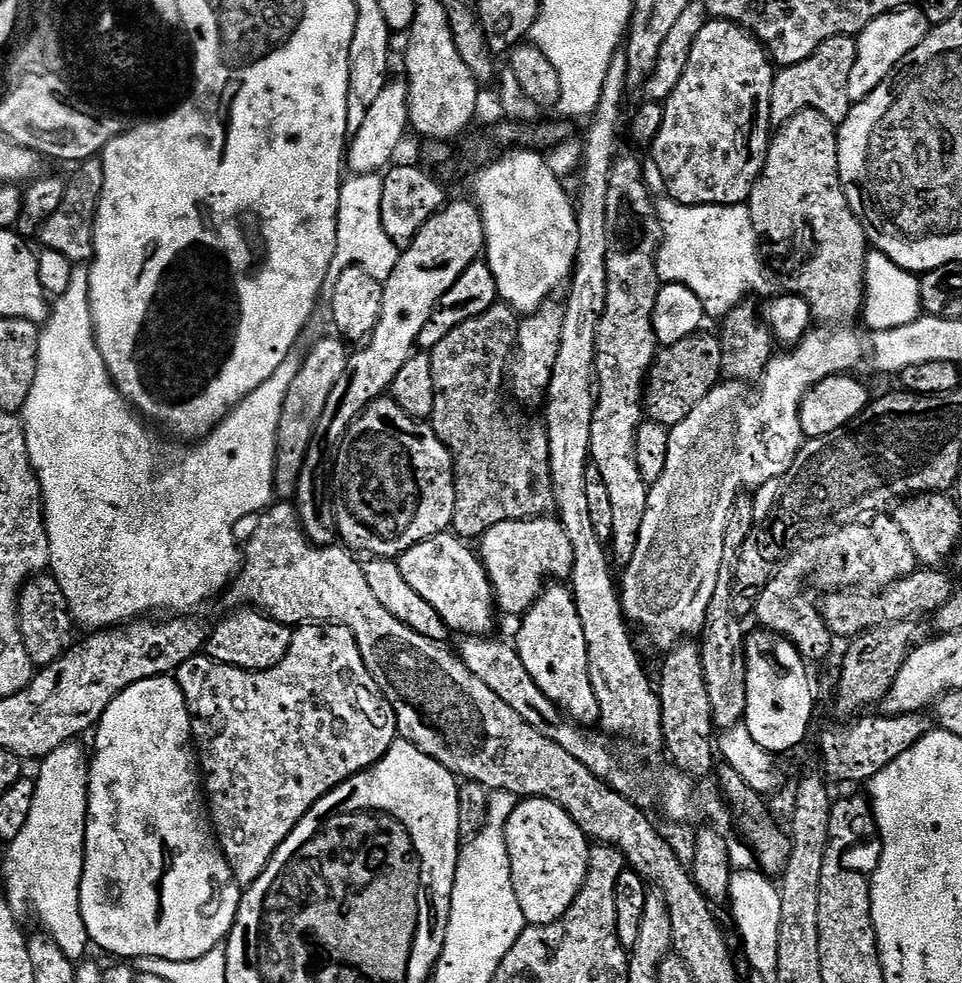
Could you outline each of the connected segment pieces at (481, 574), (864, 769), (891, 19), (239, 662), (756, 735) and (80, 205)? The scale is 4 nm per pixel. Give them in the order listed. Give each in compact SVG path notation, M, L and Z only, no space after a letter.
M451 531L439 532L437 536L426 538L398 557L402 578L410 582L410 587L418 590L453 633L464 636L488 636L492 628L494 613L494 593L488 581L488 572L484 569L479 555L468 548L461 537Z
M924 710L902 712L899 716L868 715L872 714L864 714L845 723L848 724L845 728L828 728L821 734L820 760L824 763L822 772L829 781L853 780L856 784L862 783L861 785L870 782L882 770L886 770L886 766L890 766L894 758L904 754L934 728L933 717Z
M918 6L911 8L899 8L897 12L887 12L870 23L858 33L856 40L856 57L854 58L854 70L850 70L848 82L849 101L864 100L871 92L888 77L925 38L928 37L930 25L928 19L922 14Z
M236 610L233 616L228 616L216 629L209 631L206 636L206 654L220 664L229 664L247 672L265 672L290 650L293 629L287 624L278 622L274 617L259 610Z
M756 630L744 645L746 658L746 714L742 723L750 730L750 738L773 754L796 748L808 736L816 700L808 681L808 668L803 656L786 637L777 632Z
M93 158L83 161L73 174L72 180L66 183L66 194L62 198L62 206L46 218L38 233L41 245L50 250L58 250L58 254L66 254L73 265L84 266L94 257L94 226L98 214L98 202L102 198L102 182L106 182L106 170L103 159Z

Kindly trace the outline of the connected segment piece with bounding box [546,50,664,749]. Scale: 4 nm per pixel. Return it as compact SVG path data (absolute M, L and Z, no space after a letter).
M617 50L610 62L610 70L606 70L606 82L602 82L602 98L598 98L598 106L587 121L588 133L582 139L584 177L580 180L580 200L578 196L576 208L578 254L567 289L562 346L558 346L558 362L554 362L554 374L550 374L546 427L552 488L556 492L555 511L564 525L566 538L570 538L570 546L574 546L570 587L578 606L578 618L582 618L582 631L586 633L590 686L594 686L594 698L598 698L599 727L621 741L659 749L664 743L660 698L653 677L652 680L648 677L632 645L632 636L628 633L630 624L624 615L624 607L620 605L618 580L615 575L612 577L614 564L606 551L605 541L594 534L586 498L586 470L590 467L592 455L590 426L596 409L596 331L606 310L606 190L610 190L610 170L618 155L616 138L620 134L620 107L624 104L624 92L628 91L626 54Z

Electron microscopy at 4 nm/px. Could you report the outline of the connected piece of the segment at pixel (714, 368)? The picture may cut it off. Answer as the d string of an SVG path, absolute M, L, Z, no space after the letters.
M699 330L690 334L674 345L666 345L657 351L654 362L648 371L648 379L644 382L644 414L645 417L659 424L664 424L669 430L710 390L721 383L724 371L722 370L722 346L719 335L715 331Z

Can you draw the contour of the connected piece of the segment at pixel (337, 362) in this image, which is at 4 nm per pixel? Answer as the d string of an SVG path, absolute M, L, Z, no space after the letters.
M332 336L322 337L308 353L303 353L298 374L286 394L286 402L282 402L282 418L278 418L272 487L275 499L280 502L295 501L298 477L302 474L302 465L306 463L306 450L310 450L310 438L314 438L318 418L322 418L322 410L326 410L326 402L334 391L334 385L338 383L338 378L342 378L342 370L346 370L348 365L349 345L343 339Z

